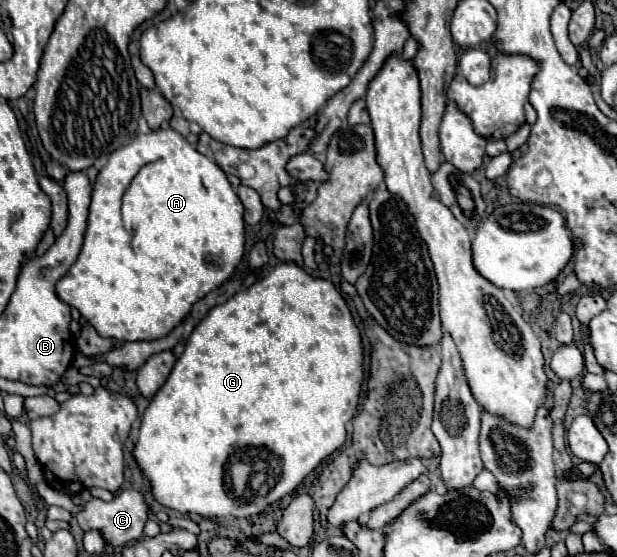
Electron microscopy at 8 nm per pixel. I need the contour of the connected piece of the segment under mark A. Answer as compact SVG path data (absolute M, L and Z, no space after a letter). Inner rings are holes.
M169 126L153 130L151 134L137 134L129 146L121 148L121 176L97 176L85 242L77 262L57 282L57 296L77 308L103 338L145 342L165 338L181 324L195 302L219 288L236 271L245 254L243 216L243 204L225 172L195 148L191 150L191 158L185 158L185 138L181 134ZM101 202L121 202L123 224L121 218L113 218L113 222L101 218Z

